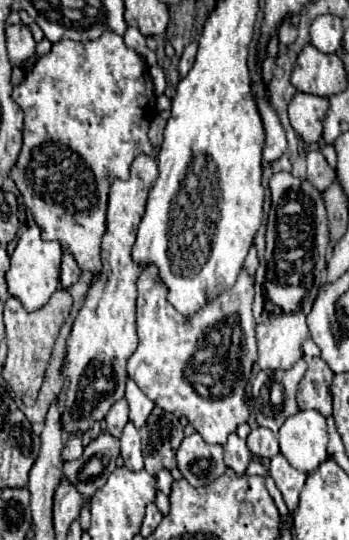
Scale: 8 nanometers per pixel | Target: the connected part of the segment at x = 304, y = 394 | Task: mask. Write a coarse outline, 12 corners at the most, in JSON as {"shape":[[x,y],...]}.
{"shape":[[311,358],[297,390],[301,410],[331,414],[333,370]]}

